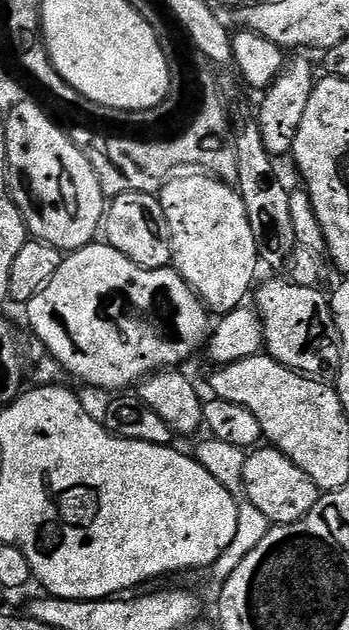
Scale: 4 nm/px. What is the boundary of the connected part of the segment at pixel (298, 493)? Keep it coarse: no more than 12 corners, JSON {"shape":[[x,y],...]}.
{"shape":[[287,454],[245,457],[244,499],[270,525],[299,522],[319,490]]}

